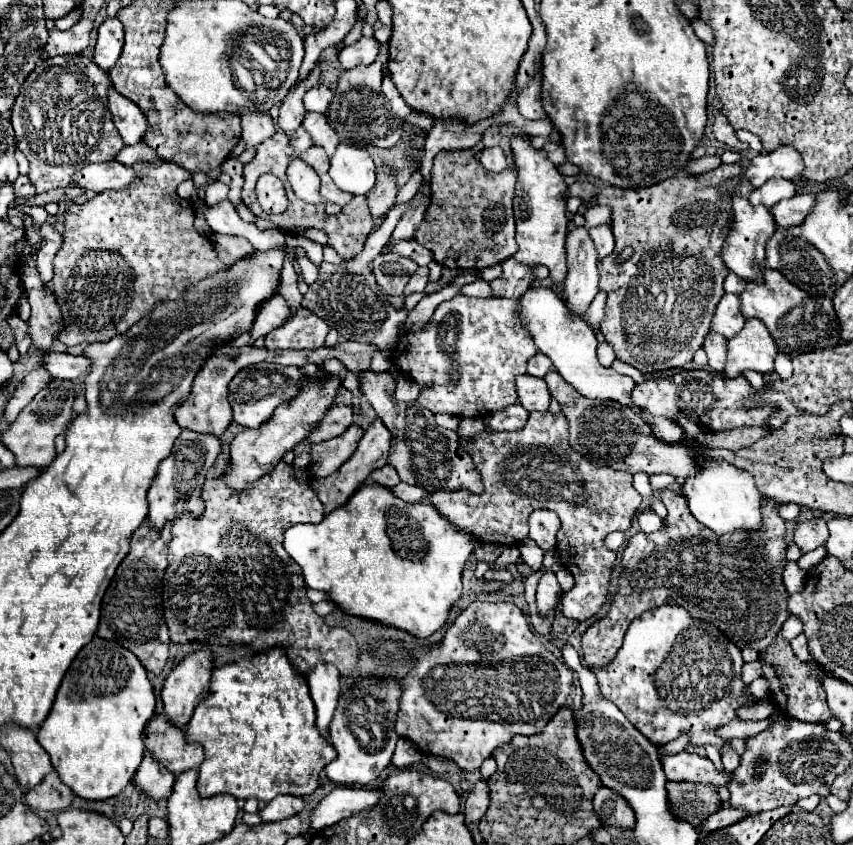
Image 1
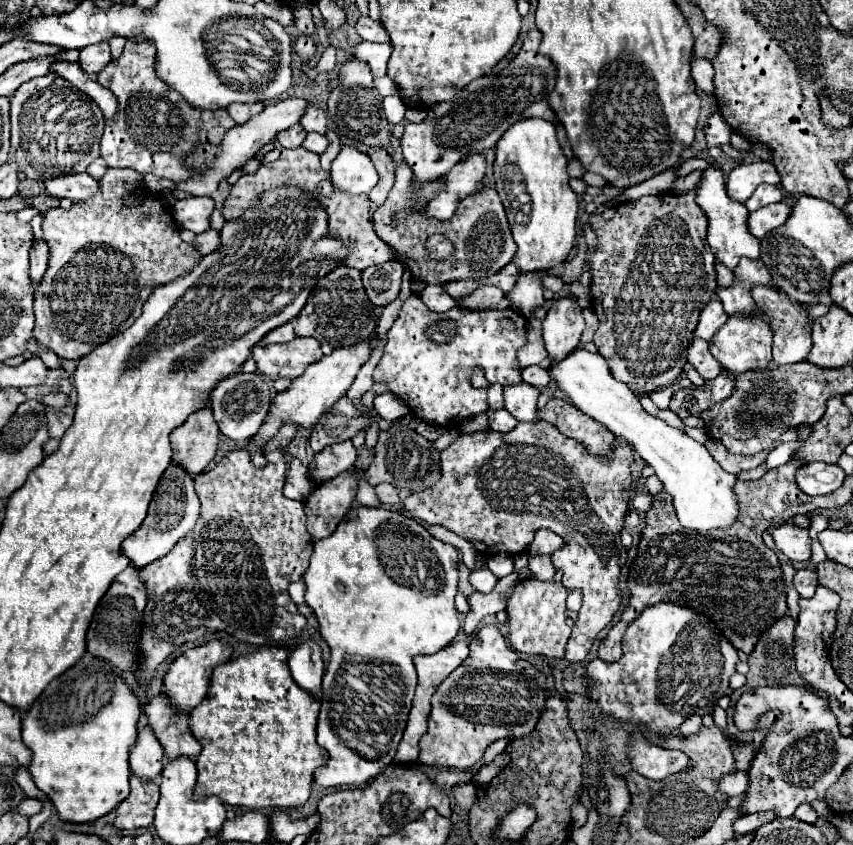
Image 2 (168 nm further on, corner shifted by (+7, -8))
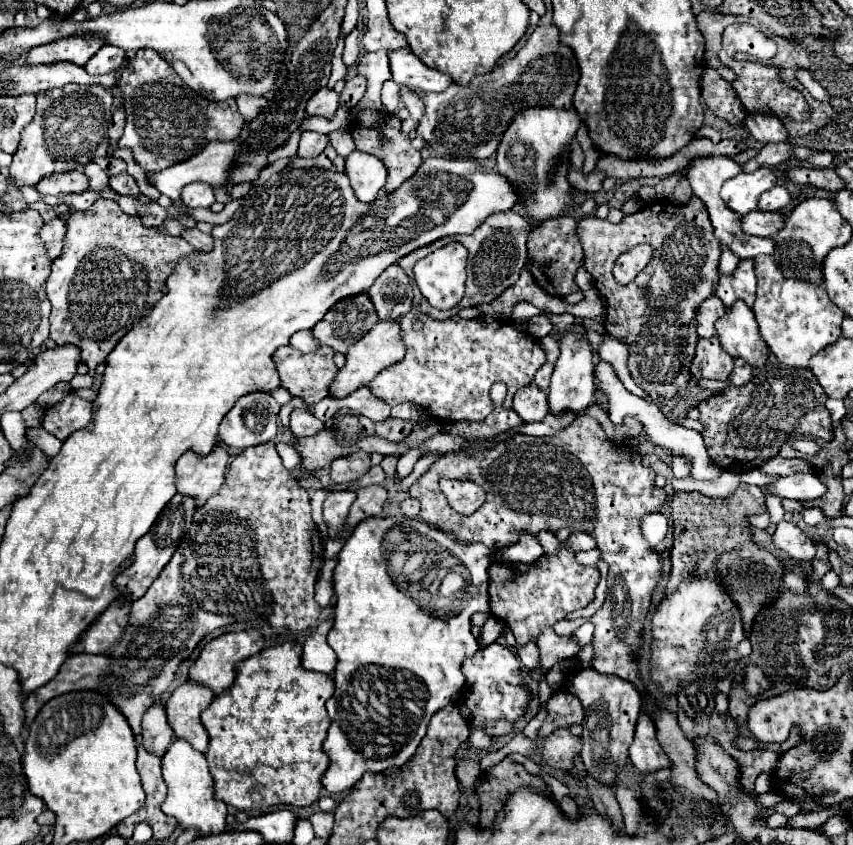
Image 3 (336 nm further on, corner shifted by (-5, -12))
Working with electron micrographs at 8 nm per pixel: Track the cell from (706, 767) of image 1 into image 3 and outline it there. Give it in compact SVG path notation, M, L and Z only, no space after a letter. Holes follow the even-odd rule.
M641 713L637 721L635 741L631 743L629 751L631 751L631 763L641 773L657 773L661 769L671 769L671 761L657 741L655 723L645 713Z

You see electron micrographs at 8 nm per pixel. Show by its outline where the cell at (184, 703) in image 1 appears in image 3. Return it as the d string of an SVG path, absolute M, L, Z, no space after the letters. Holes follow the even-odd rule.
M237 631L237 633L225 633L221 635L219 639L213 639L209 641L199 659L191 665L189 669L189 681L191 683L197 683L197 685L203 685L203 687L209 687L213 691L213 695L221 695L225 689L231 687L233 679L235 679L235 667L239 661L259 653L263 649L263 639L257 631Z

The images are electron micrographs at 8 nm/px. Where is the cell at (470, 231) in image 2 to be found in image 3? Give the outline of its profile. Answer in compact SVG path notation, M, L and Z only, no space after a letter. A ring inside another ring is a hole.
M511 209L511 211L501 211L501 213L489 215L471 235L451 235L451 237L443 237L439 241L429 243L427 247L419 247L413 253L407 253L407 257L401 257L397 261L397 265L403 267L409 277L413 277L413 265L421 257L425 257L427 253L435 251L439 245L445 245L449 241L459 241L459 243L463 243L469 249L467 287L465 287L465 295L463 295L461 303L455 305L455 309L433 313L433 305L429 305L427 299L421 297L419 287L413 285L413 291L417 291L415 297L413 297L413 309L419 309L419 311L423 311L427 315L433 315L435 319L441 319L441 317L457 315L457 311L463 309L463 307L475 307L479 303L491 303L495 297L499 297L499 293L503 293L503 289L511 287L519 279L519 273L521 273L523 265L527 263L527 239L529 239L529 233L531 233L531 225L519 213L515 213Z

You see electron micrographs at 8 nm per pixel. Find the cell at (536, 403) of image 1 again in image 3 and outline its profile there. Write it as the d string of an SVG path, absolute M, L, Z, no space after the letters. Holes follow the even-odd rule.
M527 385L515 393L513 409L525 423L543 421L543 417L549 413L549 401L545 391L541 391L537 385Z

